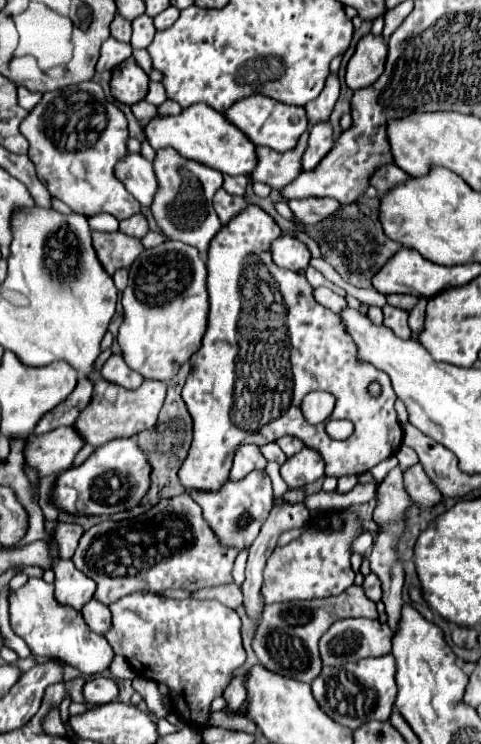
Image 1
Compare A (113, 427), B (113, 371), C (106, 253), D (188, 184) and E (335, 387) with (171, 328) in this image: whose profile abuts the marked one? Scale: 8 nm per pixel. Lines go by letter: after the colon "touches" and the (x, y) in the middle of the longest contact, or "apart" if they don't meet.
A: touches (156, 379)
B: touches (132, 367)
C: touches (135, 258)
D: touches (186, 243)
E: touches (208, 308)

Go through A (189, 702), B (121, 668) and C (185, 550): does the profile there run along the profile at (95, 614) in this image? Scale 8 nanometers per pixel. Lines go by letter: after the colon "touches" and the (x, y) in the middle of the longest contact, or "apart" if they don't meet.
A: touches (111, 621)
B: apart
C: touches (101, 602)

